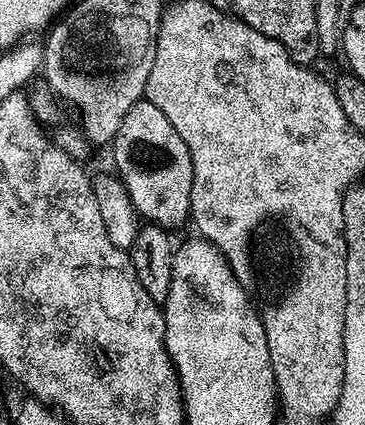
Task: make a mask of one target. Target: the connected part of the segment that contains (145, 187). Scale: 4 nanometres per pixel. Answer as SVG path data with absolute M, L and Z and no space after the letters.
M140 100L132 104L124 120L120 120L120 128L112 141L113 148L113 169L124 188L128 188L128 196L139 219L169 232L176 231L177 226L185 222L187 225L192 200L192 156L188 144L180 140L180 132L172 128L168 116L151 102Z

